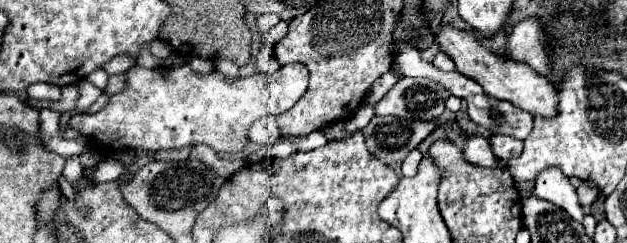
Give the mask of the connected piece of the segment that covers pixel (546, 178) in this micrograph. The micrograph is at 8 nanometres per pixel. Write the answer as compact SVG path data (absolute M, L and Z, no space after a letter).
M545 168L543 172L539 172L539 176L535 178L533 194L541 200L547 200L547 202L563 208L565 212L569 212L569 216L583 222L585 214L577 202L575 188L571 186L569 178L559 168Z

